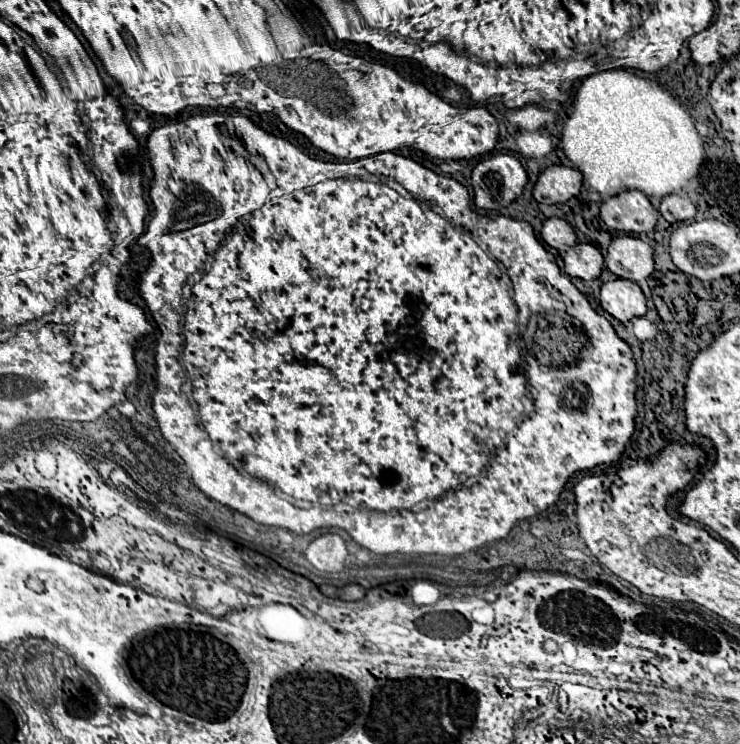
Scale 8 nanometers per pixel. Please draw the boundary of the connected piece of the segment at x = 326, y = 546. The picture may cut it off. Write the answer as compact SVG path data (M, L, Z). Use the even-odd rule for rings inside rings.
M326 533L308 545L304 555L318 571L334 573L334 571L342 571L348 551L344 539L338 533Z

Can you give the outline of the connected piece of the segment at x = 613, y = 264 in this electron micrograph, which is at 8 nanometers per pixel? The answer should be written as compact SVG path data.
M614 237L608 247L606 267L622 279L642 281L654 271L652 247L638 237Z

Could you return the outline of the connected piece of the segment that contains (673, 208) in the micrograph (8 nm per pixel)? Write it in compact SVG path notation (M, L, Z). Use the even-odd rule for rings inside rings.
M680 195L664 197L658 211L668 223L688 221L688 219L694 219L694 215L696 215L696 207L692 205L692 201L688 197L680 197Z

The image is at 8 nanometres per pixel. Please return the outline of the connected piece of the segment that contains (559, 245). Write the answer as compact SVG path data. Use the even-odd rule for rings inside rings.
M558 217L546 219L540 235L542 235L542 239L544 239L550 247L554 247L554 249L558 249L558 251L566 251L568 247L576 245L576 241L578 241L578 237L576 237L572 225L570 225L568 221L564 221L564 219L558 219Z

